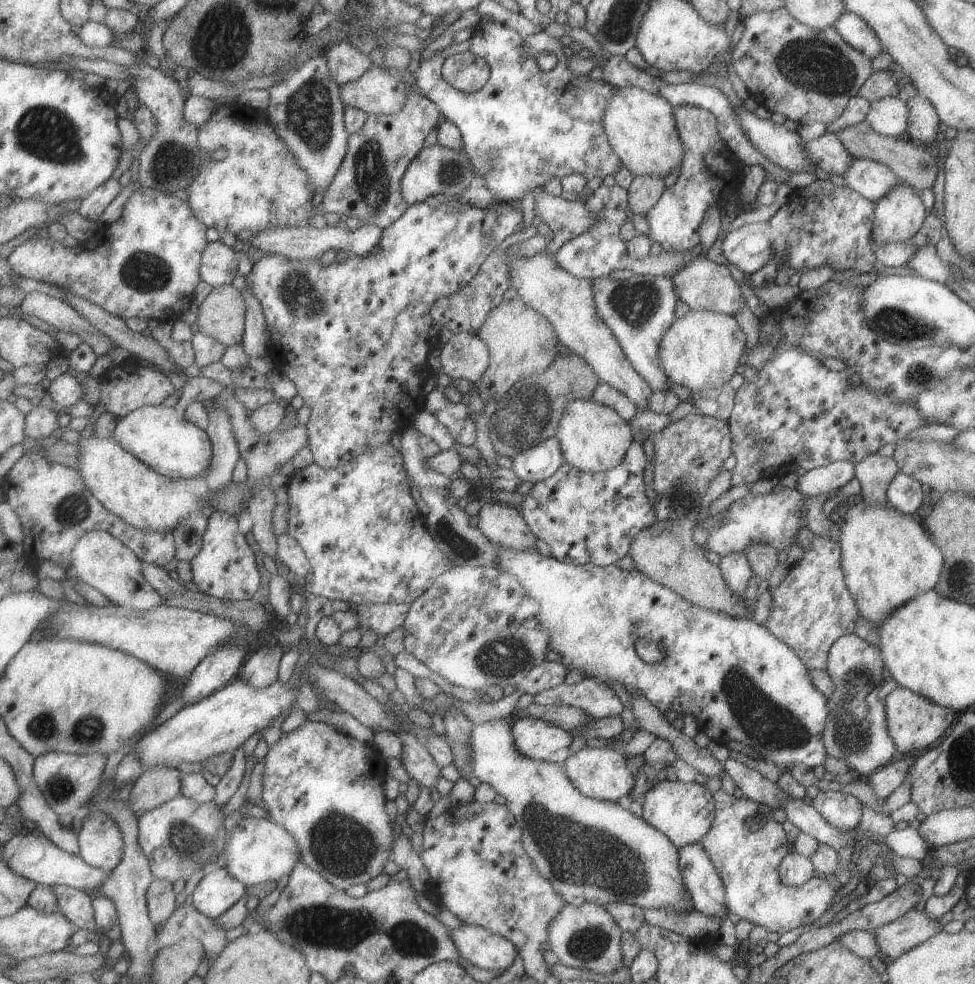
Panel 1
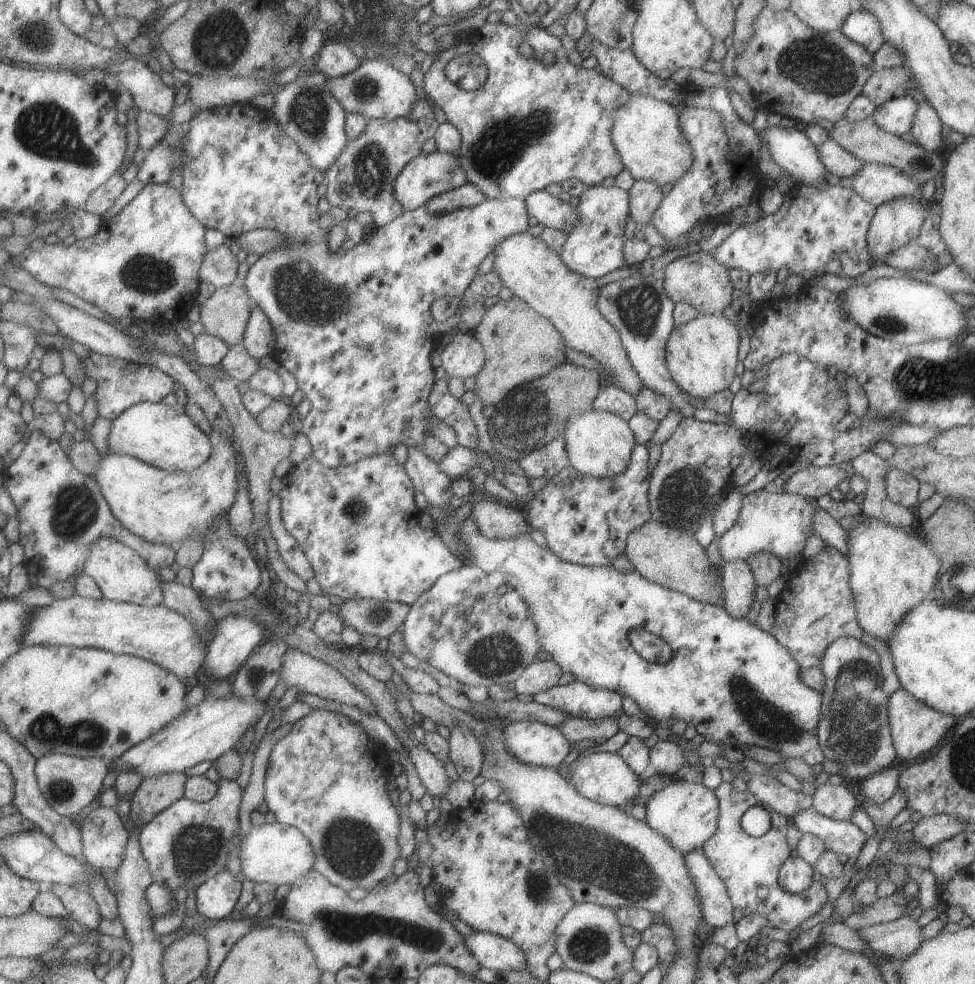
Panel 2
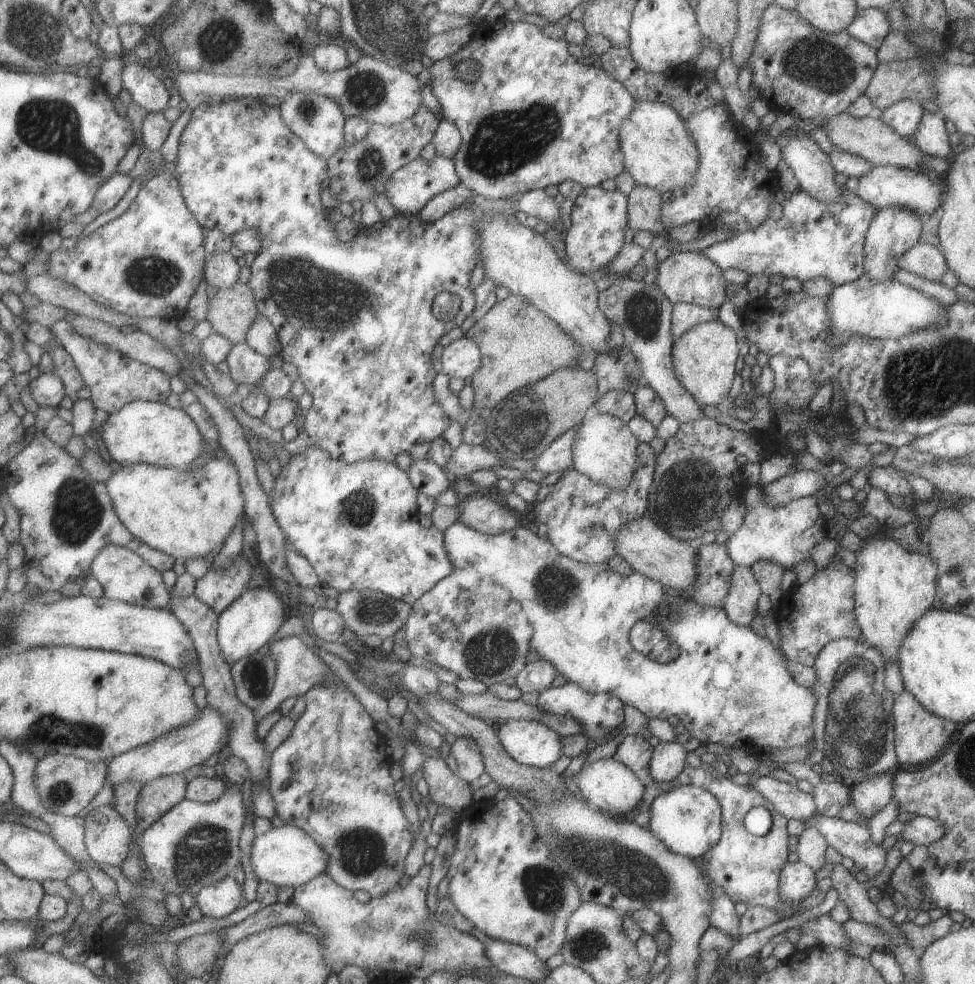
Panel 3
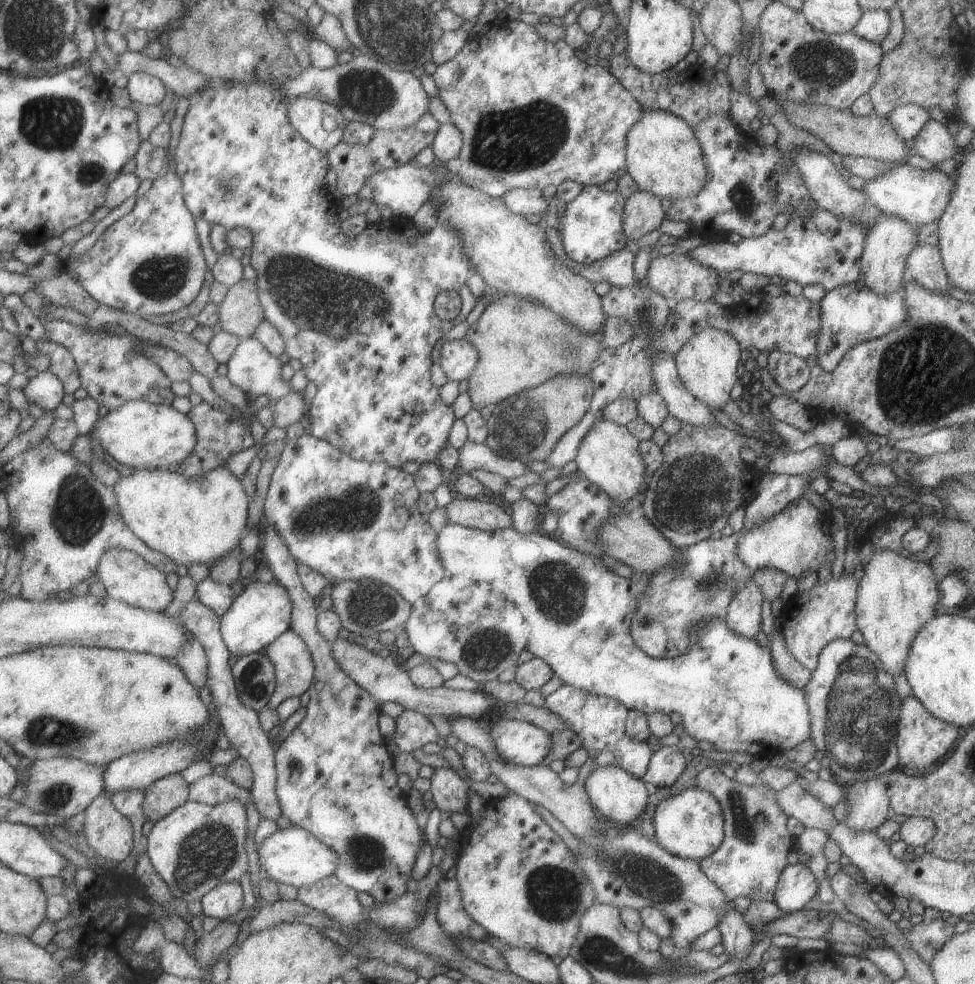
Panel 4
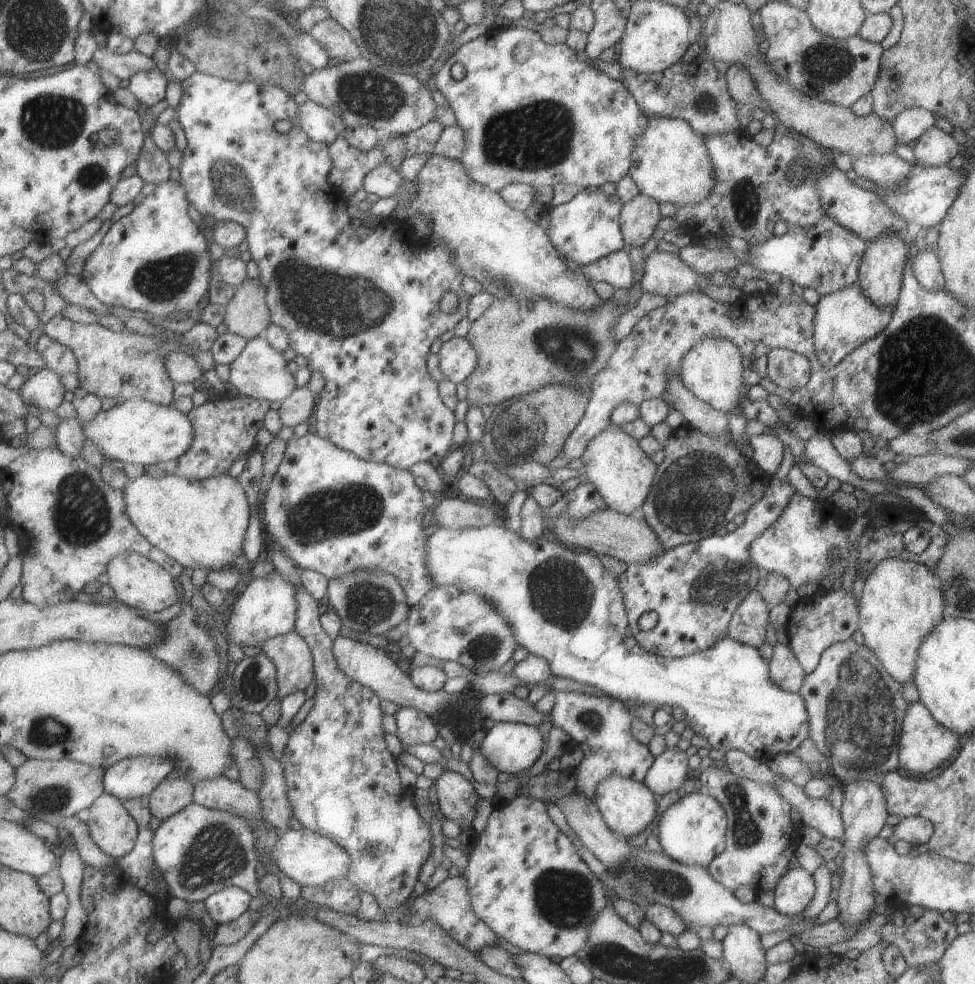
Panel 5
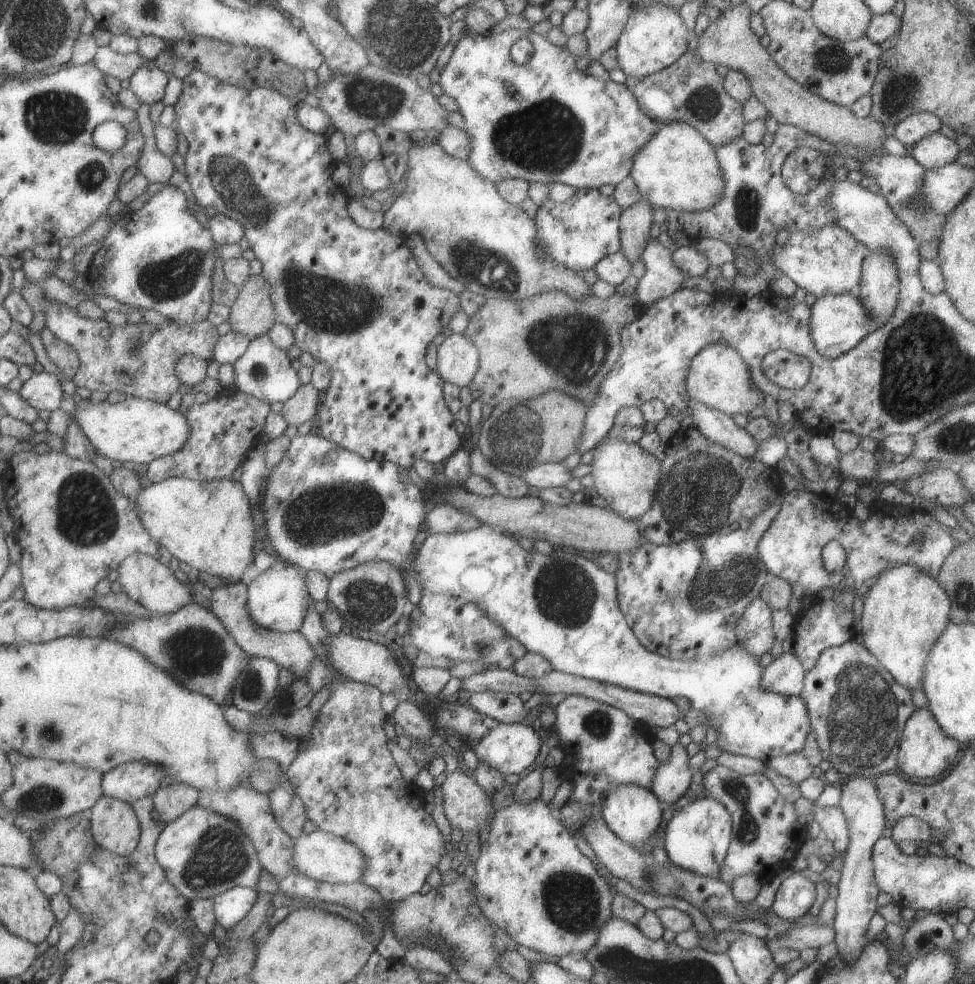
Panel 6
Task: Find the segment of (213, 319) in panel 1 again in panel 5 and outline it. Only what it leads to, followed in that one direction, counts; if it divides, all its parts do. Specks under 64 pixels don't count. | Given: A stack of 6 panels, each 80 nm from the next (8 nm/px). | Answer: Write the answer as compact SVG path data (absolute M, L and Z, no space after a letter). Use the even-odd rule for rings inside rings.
M261 277L248 278L225 308L227 332L254 339L273 324L269 290Z

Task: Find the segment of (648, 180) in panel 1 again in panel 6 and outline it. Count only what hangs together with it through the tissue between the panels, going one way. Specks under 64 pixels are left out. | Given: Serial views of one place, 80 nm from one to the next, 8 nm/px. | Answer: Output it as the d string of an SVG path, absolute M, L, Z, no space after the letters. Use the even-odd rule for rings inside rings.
M640 199L630 207L623 209L620 214L620 250L624 257L632 264L641 259L643 250L649 239L653 207Z

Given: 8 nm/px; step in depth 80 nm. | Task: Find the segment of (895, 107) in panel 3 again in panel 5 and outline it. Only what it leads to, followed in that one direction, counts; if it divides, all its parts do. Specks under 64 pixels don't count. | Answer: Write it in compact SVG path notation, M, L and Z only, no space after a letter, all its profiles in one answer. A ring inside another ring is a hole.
M905 109L891 121L897 143L913 144L928 128L936 126L936 116L925 109Z

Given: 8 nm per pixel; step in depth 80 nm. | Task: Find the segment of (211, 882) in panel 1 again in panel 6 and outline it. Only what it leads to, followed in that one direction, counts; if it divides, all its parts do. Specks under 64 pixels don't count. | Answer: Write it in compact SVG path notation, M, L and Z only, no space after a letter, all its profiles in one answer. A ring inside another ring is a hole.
M235 887L218 895L213 899L216 921L227 931L236 927L251 914L260 893L254 888Z

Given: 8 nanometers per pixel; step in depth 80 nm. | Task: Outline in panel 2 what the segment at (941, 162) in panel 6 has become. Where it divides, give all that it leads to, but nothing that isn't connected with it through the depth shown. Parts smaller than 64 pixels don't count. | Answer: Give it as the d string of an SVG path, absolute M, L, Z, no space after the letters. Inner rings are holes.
M919 103L909 130L913 142L921 145L926 151L944 154L946 145L941 139L941 132L943 124L936 110L929 103Z

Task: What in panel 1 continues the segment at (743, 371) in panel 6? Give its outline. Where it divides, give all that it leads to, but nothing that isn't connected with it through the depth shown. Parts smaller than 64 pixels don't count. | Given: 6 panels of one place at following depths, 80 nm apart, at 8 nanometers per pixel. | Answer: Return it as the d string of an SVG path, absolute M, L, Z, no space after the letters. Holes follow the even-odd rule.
M689 311L662 334L658 361L669 381L700 393L729 383L745 350L745 336L732 316L711 311Z

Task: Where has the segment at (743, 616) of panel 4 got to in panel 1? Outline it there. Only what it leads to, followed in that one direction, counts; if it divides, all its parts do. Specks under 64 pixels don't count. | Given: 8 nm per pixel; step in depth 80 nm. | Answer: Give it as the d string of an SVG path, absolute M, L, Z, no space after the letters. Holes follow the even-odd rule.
M727 553L722 556L717 566L733 596L741 599L752 573L746 556L743 553Z

